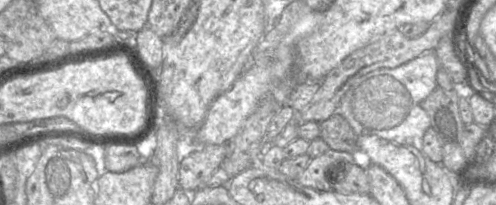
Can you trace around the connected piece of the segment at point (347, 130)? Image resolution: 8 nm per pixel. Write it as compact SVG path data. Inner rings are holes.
M334 113L319 123L320 138L331 150L353 154L358 150L357 135L348 121L340 114Z

